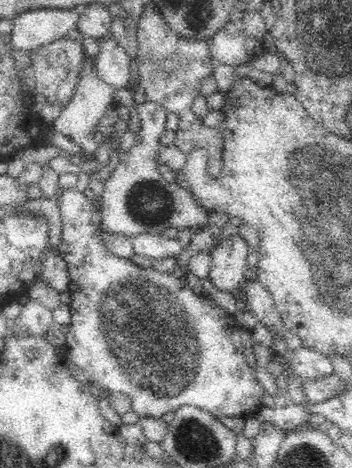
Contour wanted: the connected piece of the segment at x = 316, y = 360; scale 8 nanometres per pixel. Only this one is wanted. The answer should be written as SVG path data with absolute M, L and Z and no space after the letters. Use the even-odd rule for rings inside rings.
M306 347L292 352L292 369L302 380L326 378L334 375L331 359Z

